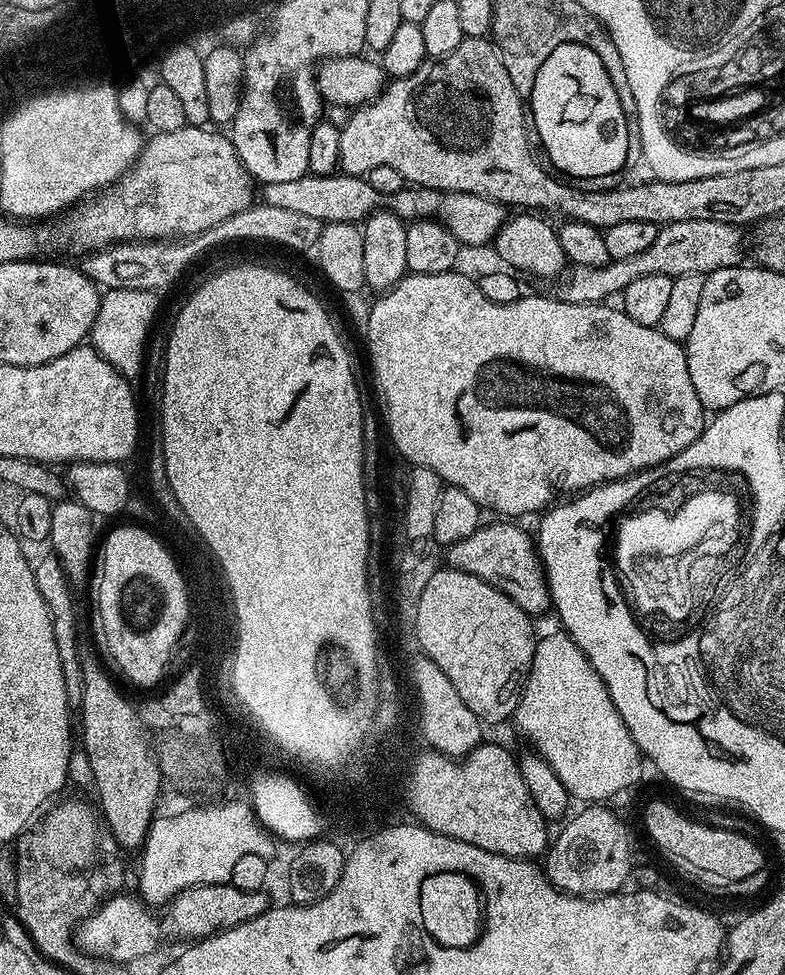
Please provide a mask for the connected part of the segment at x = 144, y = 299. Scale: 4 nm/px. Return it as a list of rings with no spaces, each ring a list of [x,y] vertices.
[[[110,288],[101,295],[97,316],[90,333],[91,347],[95,348],[110,366],[114,366],[125,378],[133,378],[144,364],[144,347],[148,344],[148,331],[156,320],[156,292]]]

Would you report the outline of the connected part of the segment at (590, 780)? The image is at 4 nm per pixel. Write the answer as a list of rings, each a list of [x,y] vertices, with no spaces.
[[[556,630],[553,636],[541,635],[537,639],[534,662],[524,681],[524,690],[520,693],[520,705],[516,708],[514,724],[519,735],[524,735],[533,744],[529,745],[549,764],[569,795],[577,801],[608,802],[611,796],[626,791],[631,784],[640,780],[640,747],[634,742],[626,722],[622,722],[622,714],[618,714],[602,678],[586,654],[563,630]]]

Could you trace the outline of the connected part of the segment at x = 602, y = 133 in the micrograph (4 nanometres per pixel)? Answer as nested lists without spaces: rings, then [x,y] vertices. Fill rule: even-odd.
[[[576,44],[558,46],[538,70],[533,91],[536,118],[540,126],[536,139],[541,142],[543,155],[548,155],[547,163],[557,173],[565,172],[560,174],[565,177],[572,176],[568,178],[586,179],[598,178],[599,175],[614,175],[621,171],[620,167],[628,160],[630,116],[629,113],[628,116],[624,113],[622,94],[614,90],[606,66],[593,50]]]

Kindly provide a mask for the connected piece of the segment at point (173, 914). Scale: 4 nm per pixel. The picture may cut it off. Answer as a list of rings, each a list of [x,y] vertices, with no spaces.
[[[231,882],[216,885],[198,885],[186,889],[168,901],[164,916],[164,928],[172,936],[181,936],[184,942],[195,942],[206,936],[230,930],[234,926],[242,926],[242,922],[250,922],[250,918],[258,918],[258,914],[267,912],[270,907],[269,896],[265,891],[251,892],[238,890]]]

